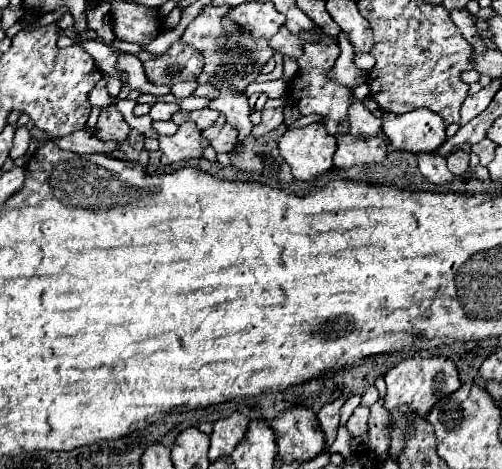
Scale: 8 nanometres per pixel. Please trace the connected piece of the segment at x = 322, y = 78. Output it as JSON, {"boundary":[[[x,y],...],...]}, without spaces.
{"boundary":[[[315,27],[313,31],[309,31],[317,41],[307,41],[303,43],[303,55],[297,57],[297,65],[299,71],[295,73],[295,77],[289,81],[287,85],[287,101],[291,105],[297,105],[301,115],[321,115],[323,117],[323,125],[327,127],[329,135],[347,135],[349,133],[349,107],[355,101],[353,89],[337,83],[329,71],[333,69],[337,57],[339,57],[339,45],[321,29]]]}

